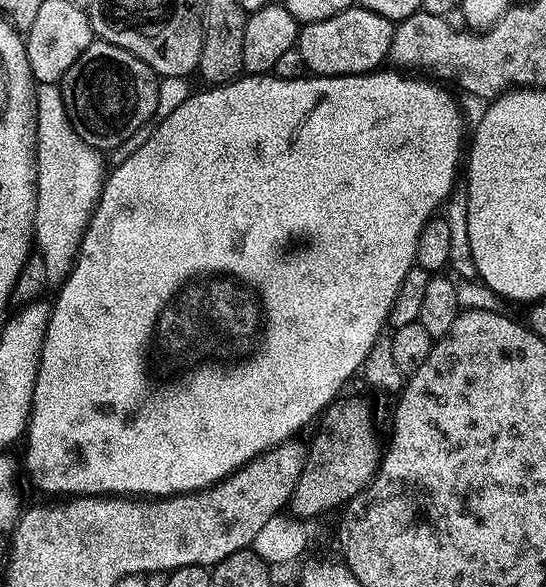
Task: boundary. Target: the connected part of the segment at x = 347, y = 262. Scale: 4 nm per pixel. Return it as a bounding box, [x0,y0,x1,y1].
[25,70,467,498]

